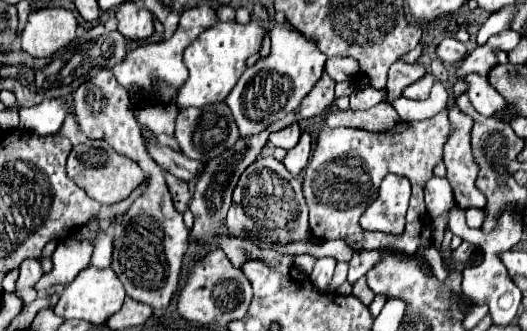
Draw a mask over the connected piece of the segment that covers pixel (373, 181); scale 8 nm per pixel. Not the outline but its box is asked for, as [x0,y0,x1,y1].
[304,111,450,253]

